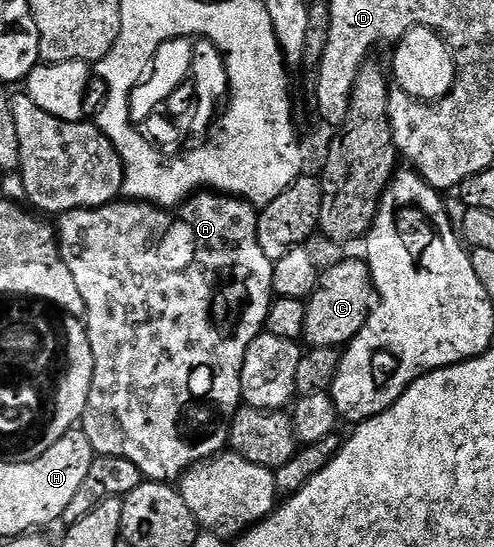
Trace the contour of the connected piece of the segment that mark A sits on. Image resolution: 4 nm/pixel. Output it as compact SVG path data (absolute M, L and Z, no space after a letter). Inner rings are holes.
M212 190L202 191L200 194L194 194L180 205L181 220L172 220L170 213L160 206L154 206L144 202L114 202L104 204L102 208L76 208L70 212L60 213L59 219L56 221L55 231L57 233L57 242L61 246L61 257L67 262L67 270L71 270L71 278L75 278L75 286L79 286L79 292L83 294L83 302L85 303L84 322L87 334L91 338L91 354L95 354L95 378L91 382L91 398L87 398L87 410L83 417L83 430L87 434L87 438L91 442L94 453L97 456L118 456L119 458L127 458L131 462L135 462L135 466L139 466L142 477L149 482L177 482L181 477L189 471L190 468L204 464L207 460L212 460L226 451L229 443L229 428L233 424L233 415L237 409L242 407L243 397L241 395L241 371L243 370L243 362L247 350L251 346L251 342L256 336L262 335L265 319L269 313L269 307L273 305L275 293L273 291L273 265L274 261L267 258L267 254L263 254L263 246L259 246L259 238L257 237L257 218L258 209L250 204L247 200L238 200L236 196L228 194L218 194Z

